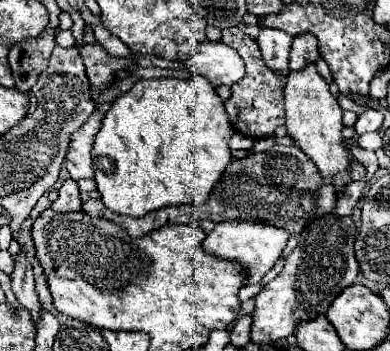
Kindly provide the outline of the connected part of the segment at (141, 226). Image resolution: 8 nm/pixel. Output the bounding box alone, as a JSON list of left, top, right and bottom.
[82,145,338,237]

